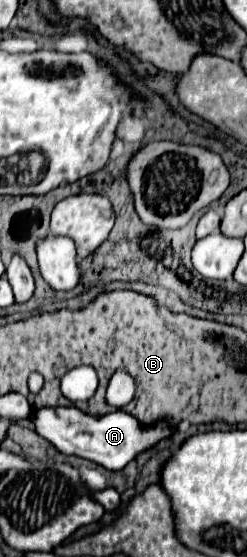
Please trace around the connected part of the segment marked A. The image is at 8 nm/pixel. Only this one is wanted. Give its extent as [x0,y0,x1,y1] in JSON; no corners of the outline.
[32,406,172,470]

